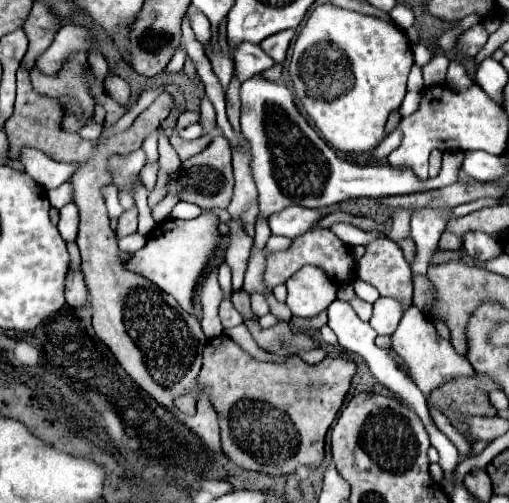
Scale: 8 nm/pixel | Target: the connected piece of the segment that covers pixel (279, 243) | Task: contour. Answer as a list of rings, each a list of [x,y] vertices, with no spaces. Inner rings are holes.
[[[270,236],[268,244],[266,244],[266,250],[268,252],[280,252],[280,250],[288,250],[292,244],[290,238],[280,238],[280,236]]]

